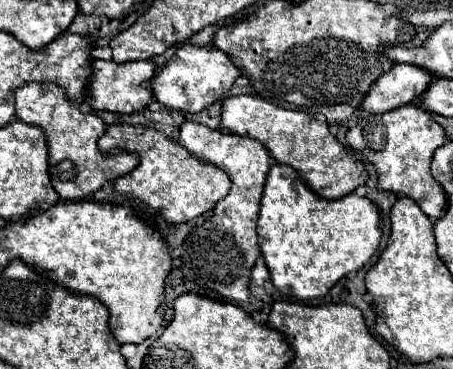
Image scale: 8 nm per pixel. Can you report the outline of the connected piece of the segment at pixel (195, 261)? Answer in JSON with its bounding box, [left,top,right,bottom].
[179,121,269,303]

